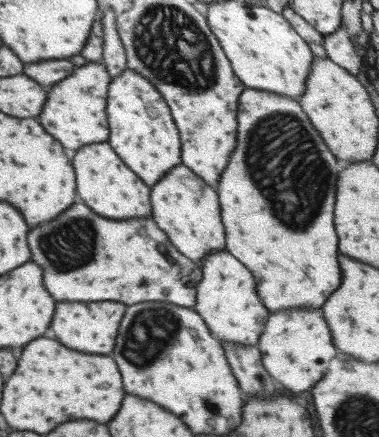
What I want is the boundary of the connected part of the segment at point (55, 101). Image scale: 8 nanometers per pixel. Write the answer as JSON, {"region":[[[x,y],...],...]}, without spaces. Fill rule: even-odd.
{"region":[[[68,59],[43,60],[33,64],[23,64],[22,72],[41,86],[55,84],[47,92],[47,100],[39,114],[39,122],[43,130],[51,134],[63,148],[75,151],[85,144],[107,141],[105,96],[111,78],[100,62],[85,62],[81,66],[74,66]]]}

